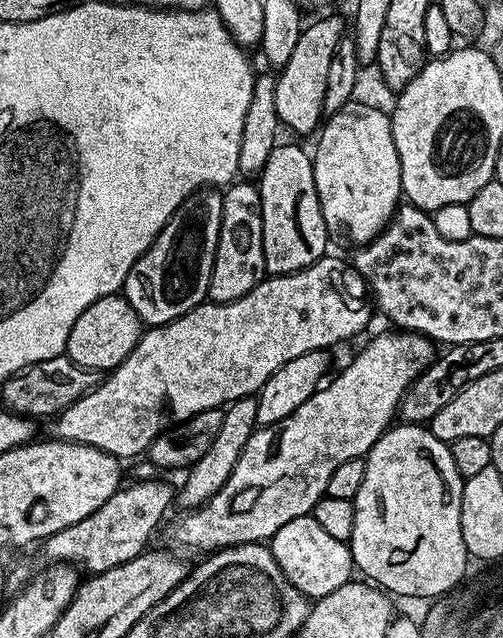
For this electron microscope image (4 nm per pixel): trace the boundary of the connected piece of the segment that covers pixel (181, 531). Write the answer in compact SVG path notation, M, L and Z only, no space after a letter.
M403 330L388 331L392 332L384 332L381 336L374 337L336 377L333 375L327 383L317 388L315 394L309 400L302 402L302 406L298 406L298 410L294 410L294 414L290 414L285 420L277 424L257 427L252 437L246 442L245 449L242 450L237 460L237 465L234 466L233 473L230 474L230 478L226 479L226 484L199 508L185 511L183 514L180 514L184 516L178 517L172 525L170 525L171 523L167 525L167 528L169 527L169 542L177 544L180 548L193 548L196 552L204 552L200 554L211 554L222 548L233 548L235 544L258 544L271 541L272 536L278 534L278 530L282 530L282 526L286 526L286 522L294 522L294 518L309 515L312 507L326 495L328 483L330 482L330 474L334 474L334 470L338 470L338 466L342 466L342 462L350 462L351 460L367 457L368 451L374 446L374 442L378 442L380 435L388 431L390 425L397 419L402 394L420 377L421 372L434 359L434 351L432 352L434 344L427 336L422 336L419 332L406 332Z

